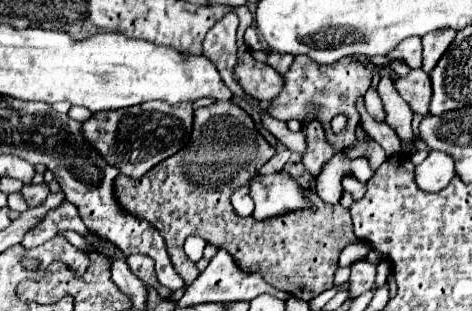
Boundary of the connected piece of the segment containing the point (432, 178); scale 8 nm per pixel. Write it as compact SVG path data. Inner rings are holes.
M430 152L428 158L416 166L416 184L426 192L442 190L456 176L454 158L446 152Z

